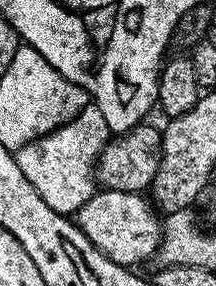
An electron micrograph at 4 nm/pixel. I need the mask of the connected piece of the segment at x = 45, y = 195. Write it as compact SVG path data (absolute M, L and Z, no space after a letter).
M89 103L75 119L16 150L21 173L54 212L76 214L97 189L94 167L112 138L99 106Z

